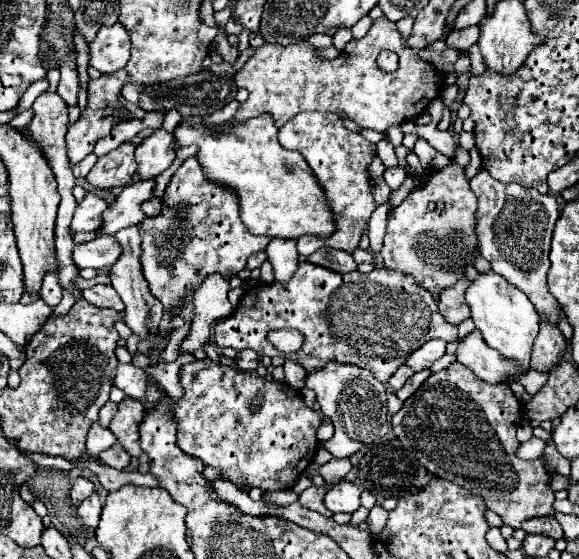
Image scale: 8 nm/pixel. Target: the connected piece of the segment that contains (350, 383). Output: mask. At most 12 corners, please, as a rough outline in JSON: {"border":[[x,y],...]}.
{"border":[[329,362],[307,374],[335,426],[323,442],[349,458],[385,438],[385,386],[367,370]]}

